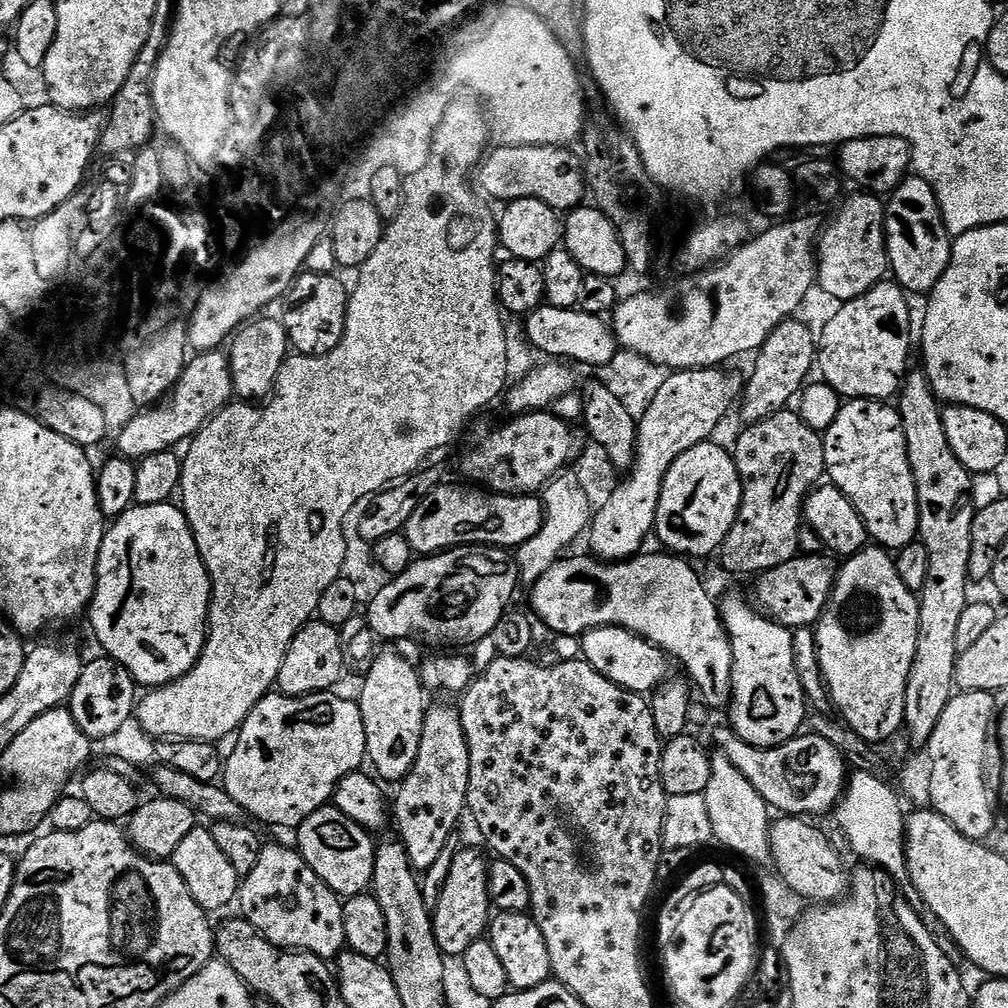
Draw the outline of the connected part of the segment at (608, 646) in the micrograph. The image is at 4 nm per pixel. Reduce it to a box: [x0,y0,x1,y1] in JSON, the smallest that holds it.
[582,626,670,694]

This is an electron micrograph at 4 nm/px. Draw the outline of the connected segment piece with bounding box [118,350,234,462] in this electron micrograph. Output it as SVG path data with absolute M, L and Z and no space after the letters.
M220 350L193 355L187 361L187 367L176 387L172 389L170 399L136 414L129 425L122 430L118 439L119 455L133 462L139 462L145 456L155 452L167 452L175 449L177 447L175 444L183 445L191 441L217 412L228 407L233 396L232 366L227 355Z

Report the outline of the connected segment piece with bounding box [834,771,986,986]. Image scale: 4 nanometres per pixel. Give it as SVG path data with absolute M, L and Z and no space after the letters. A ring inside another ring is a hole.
M853 771L848 781L848 787L844 790L844 797L841 798L838 807L835 809L834 817L840 823L848 844L861 856L861 861L883 870L892 876L892 880L898 886L900 893L906 898L910 910L922 918L922 926L930 930L930 938L934 938L938 950L950 958L954 970L958 970L958 978L962 982L972 986L985 979L983 972L974 962L962 958L958 945L946 929L940 926L940 919L926 906L922 894L914 886L908 869L908 853L906 851L906 811L901 797L894 791L891 783L884 783L869 773ZM893 792L893 793L892 793ZM976 980L976 981L975 981Z

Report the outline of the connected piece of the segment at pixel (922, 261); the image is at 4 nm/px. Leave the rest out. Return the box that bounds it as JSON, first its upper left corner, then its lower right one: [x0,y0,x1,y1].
[884,175,953,294]

